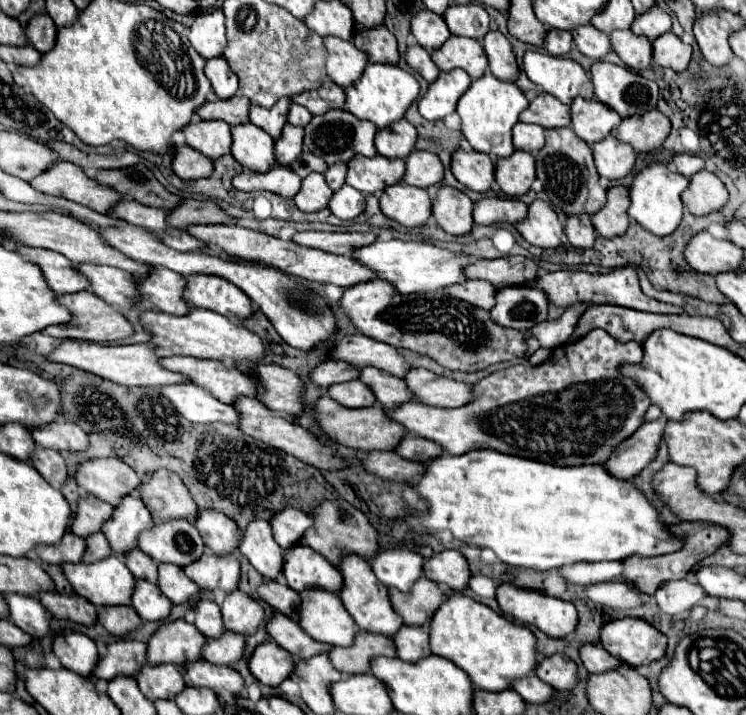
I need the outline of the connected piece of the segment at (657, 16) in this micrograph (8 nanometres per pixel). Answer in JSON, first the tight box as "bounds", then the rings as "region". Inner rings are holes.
{"bounds":[631,5,671,41],"region":[[[653,5],[645,13],[635,17],[631,31],[635,35],[645,35],[647,39],[653,41],[655,37],[671,31],[671,17],[663,9],[659,9],[657,5]]]}

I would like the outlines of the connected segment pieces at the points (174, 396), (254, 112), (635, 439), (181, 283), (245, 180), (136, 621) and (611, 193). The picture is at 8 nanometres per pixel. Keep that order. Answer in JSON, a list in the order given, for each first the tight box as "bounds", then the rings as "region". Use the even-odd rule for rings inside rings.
[{"bounds":[161,383,241,423],"region":[[[193,383],[167,385],[161,389],[161,393],[191,423],[237,423],[241,417],[235,407],[221,403],[207,389],[197,387]]]},{"bounds":[249,97,291,139],"region":[[[281,97],[273,107],[261,107],[261,105],[251,105],[249,107],[249,121],[257,127],[261,127],[263,131],[267,131],[273,139],[279,137],[279,129],[283,129],[283,125],[287,123],[287,109],[289,109],[291,101]]]},{"bounds":[607,417,667,479],"region":[[[659,417],[651,423],[645,423],[635,435],[631,435],[625,445],[619,445],[615,457],[607,461],[611,475],[619,479],[637,477],[659,453],[659,443],[665,435],[667,417]]]},{"bounds":[137,267,189,317],"region":[[[157,267],[149,277],[145,279],[137,277],[137,281],[139,281],[141,297],[151,301],[153,307],[157,307],[159,311],[177,317],[189,313],[189,305],[183,299],[187,285],[187,279],[183,275]]]},{"bounds":[233,163,301,199],"region":[[[277,163],[267,173],[255,173],[245,169],[233,177],[233,187],[239,191],[271,191],[285,199],[295,197],[299,185],[301,185],[299,175],[293,169]]]},{"bounds":[99,605,141,637],"region":[[[129,605],[99,607],[99,623],[115,637],[123,637],[141,625],[139,615]]]},{"bounds":[593,187,629,237],"region":[[[611,187],[607,191],[607,203],[593,215],[593,227],[603,237],[615,237],[625,233],[629,227],[629,189],[627,187]]]}]

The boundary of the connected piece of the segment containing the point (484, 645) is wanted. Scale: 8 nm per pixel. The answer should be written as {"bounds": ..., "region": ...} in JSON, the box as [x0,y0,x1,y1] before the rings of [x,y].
{"bounds":[429,593,537,691],"region":[[[455,593],[441,603],[429,621],[429,645],[435,655],[441,655],[463,669],[473,687],[487,691],[503,691],[511,687],[511,681],[533,673],[537,665],[535,635],[519,623],[505,619],[491,607]]]}

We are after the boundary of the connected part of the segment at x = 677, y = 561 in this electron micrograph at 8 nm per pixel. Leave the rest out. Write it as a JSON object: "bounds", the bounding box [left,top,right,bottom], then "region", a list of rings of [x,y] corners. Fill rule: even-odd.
{"bounds":[623,521,729,595],"region":[[[683,521],[679,525],[673,525],[673,531],[683,537],[685,545],[679,553],[669,553],[667,557],[631,557],[631,561],[623,561],[623,575],[627,577],[629,583],[633,583],[641,593],[649,593],[653,595],[659,585],[667,583],[667,581],[675,581],[675,579],[685,579],[685,575],[705,557],[713,555],[719,547],[729,543],[729,531],[721,529],[719,525],[713,523],[703,523],[703,521]]]}

